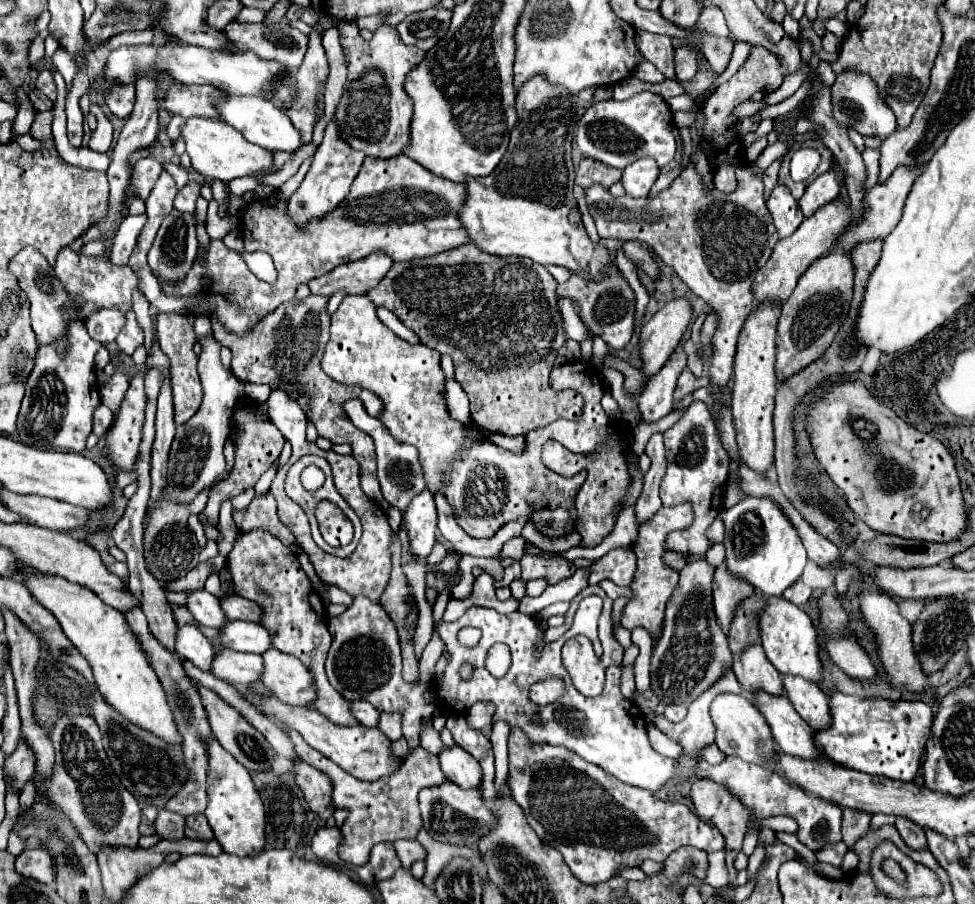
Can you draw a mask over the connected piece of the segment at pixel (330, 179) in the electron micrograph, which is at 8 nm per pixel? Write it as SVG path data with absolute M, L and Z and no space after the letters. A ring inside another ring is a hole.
M332 118L324 130L324 140L318 146L314 158L312 158L312 166L306 174L306 178L302 180L300 188L290 196L288 200L288 214L296 224L304 224L306 220L314 218L314 216L322 216L330 210L334 210L348 194L352 180L356 178L362 160L364 160L364 152L358 152L354 148L350 148L344 140L342 134L338 132L338 124Z

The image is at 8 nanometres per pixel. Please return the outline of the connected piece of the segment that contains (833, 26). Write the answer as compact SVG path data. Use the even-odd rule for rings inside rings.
M831 18L825 22L826 30L834 33L837 35L838 40L840 43L843 43L842 40L847 38L849 28L844 24L843 21L837 18Z

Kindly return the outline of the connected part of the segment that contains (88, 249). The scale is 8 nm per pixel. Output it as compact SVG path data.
M93 241L82 247L81 255L85 256L101 256L102 252L106 251L106 245L103 241Z

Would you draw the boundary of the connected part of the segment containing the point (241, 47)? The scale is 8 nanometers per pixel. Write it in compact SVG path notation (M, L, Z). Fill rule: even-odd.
M280 20L276 24L266 24L266 22L244 24L244 22L232 21L223 31L232 43L232 46L226 49L227 51L236 53L252 50L262 60L278 60L284 68L290 70L290 74L298 72L298 68L304 60L304 54L306 54L306 46L308 46L308 36L302 34L300 30L296 30L294 26L290 26L290 22L286 22L286 20Z

